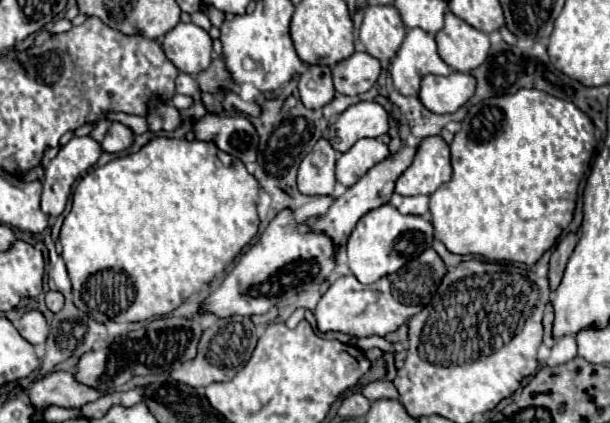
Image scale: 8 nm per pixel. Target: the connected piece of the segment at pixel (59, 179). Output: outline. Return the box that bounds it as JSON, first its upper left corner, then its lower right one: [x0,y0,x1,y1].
[41,136,101,216]

